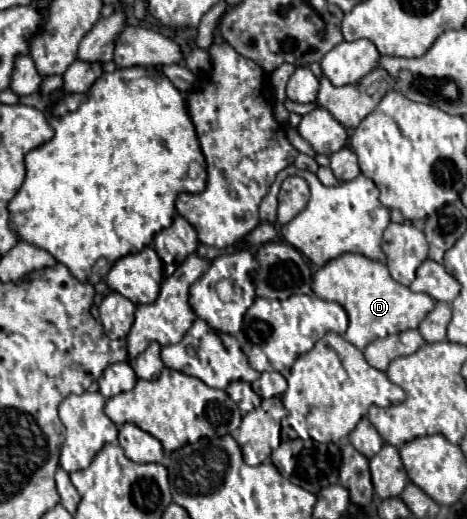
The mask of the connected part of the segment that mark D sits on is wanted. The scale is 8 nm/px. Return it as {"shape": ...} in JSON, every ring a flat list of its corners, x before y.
{"shape":[[342,254,330,260,314,274,312,290,318,298,338,302,346,310,350,324,344,340,354,344,358,350,364,350,376,338,418,328,418,324,434,306,434,300,428,294,412,292,408,286,390,276,386,264,374,262,362,254]]}

